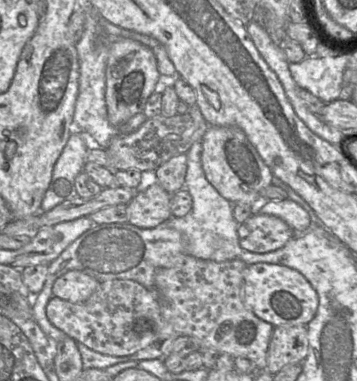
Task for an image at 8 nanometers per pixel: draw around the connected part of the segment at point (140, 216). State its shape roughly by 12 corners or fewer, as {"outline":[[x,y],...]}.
{"outline":[[159,183],[127,203],[128,223],[155,228],[171,217]]}

